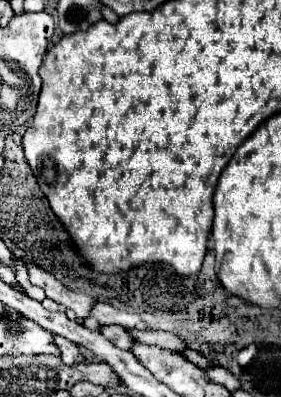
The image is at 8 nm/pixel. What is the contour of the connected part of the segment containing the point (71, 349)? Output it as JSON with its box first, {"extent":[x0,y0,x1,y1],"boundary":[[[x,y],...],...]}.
{"extent":[55,334,83,366],"boundary":[[[55,334],[55,344],[59,346],[59,350],[61,350],[61,358],[63,358],[63,362],[65,362],[67,366],[71,366],[73,362],[77,362],[77,360],[83,358],[81,352],[79,352],[79,346],[77,346],[75,342],[71,342],[71,340],[59,336],[59,334]]]}

